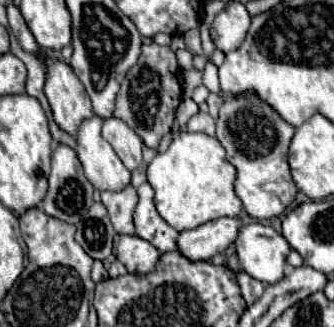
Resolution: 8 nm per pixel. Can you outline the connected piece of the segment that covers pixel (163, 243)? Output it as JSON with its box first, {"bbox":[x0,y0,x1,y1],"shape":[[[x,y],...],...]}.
{"bbox":[134,182,178,254],"shape":[[[148,182],[138,186],[138,206],[134,212],[134,226],[136,226],[136,236],[154,244],[162,254],[176,250],[178,232],[170,228],[156,212],[154,190]]]}

